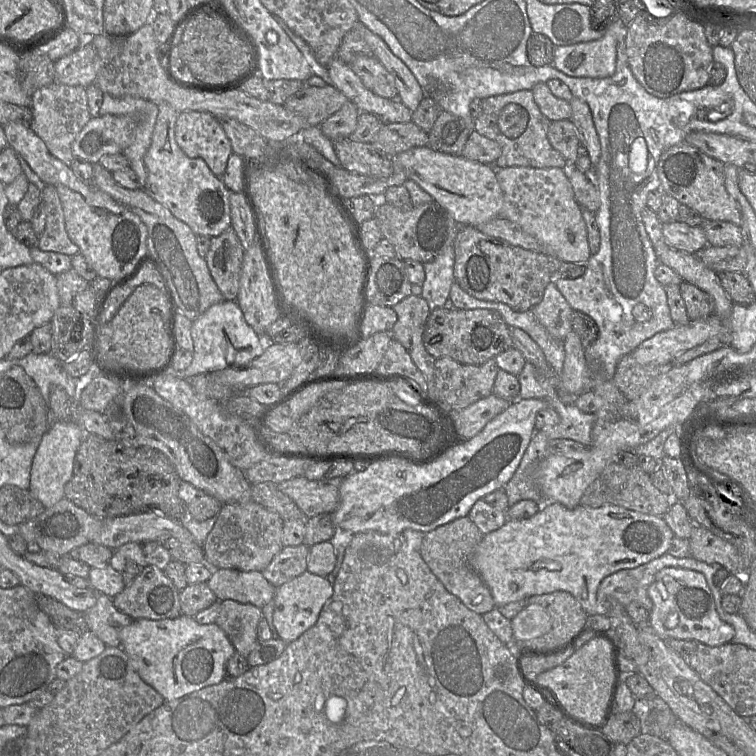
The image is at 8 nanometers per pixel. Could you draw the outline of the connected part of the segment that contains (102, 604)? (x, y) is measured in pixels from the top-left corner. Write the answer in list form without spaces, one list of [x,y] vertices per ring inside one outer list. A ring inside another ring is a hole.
[[[98,594],[96,604],[84,613],[86,630],[91,631],[106,646],[119,647],[120,632],[133,619],[118,610],[112,598],[104,594]]]

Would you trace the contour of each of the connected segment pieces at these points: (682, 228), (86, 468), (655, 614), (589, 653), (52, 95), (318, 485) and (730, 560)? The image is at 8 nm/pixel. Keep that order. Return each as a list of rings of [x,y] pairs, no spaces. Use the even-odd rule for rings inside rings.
[[[677,220],[663,224],[662,232],[670,247],[689,254],[698,253],[709,245],[700,226],[692,227]]]
[[[85,435],[74,460],[73,475],[65,485],[64,497],[99,519],[158,512],[184,523],[191,517],[179,497],[181,482],[173,464],[158,450]]]
[[[665,567],[656,574],[654,582],[648,588],[648,595],[653,602],[649,625],[662,639],[694,640],[708,646],[720,646],[732,641],[735,630],[719,617],[712,592],[702,573],[684,568]],[[671,612],[678,614],[679,622],[676,627],[668,629],[665,619]]]
[[[604,637],[595,638],[575,651],[561,665],[539,674],[535,682],[539,687],[550,689],[559,705],[576,719],[597,726],[602,720],[606,703],[615,685],[613,644]]]
[[[53,82],[33,93],[30,107],[33,115],[31,129],[44,142],[49,152],[69,167],[74,159],[72,143],[91,118],[86,89]]]
[[[301,476],[277,485],[307,518],[312,518],[324,513],[333,513],[337,509],[340,503],[339,488],[343,478],[310,481]]]
[[[694,525],[689,543],[691,557],[696,560],[707,564],[719,563],[734,575],[748,571],[735,546],[704,527]]]

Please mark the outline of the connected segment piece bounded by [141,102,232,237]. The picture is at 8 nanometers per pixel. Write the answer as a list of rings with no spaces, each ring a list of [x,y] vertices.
[[[166,102],[158,103],[158,115],[150,146],[144,156],[147,177],[143,189],[174,217],[187,224],[196,236],[217,237],[231,226],[229,195],[231,191],[215,176],[204,160],[189,158],[175,139],[178,112]]]

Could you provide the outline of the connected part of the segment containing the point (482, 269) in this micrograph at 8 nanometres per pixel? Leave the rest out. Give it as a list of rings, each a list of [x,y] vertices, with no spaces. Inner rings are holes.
[[[460,226],[453,243],[454,280],[471,296],[485,301],[500,302],[517,312],[525,312],[536,306],[547,285],[558,276],[561,261],[551,254],[527,250],[504,240],[482,233],[474,226]]]

